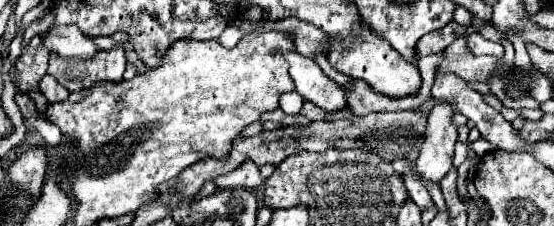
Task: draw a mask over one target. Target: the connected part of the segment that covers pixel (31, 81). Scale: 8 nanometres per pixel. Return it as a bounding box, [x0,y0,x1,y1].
[16,44,50,94]

